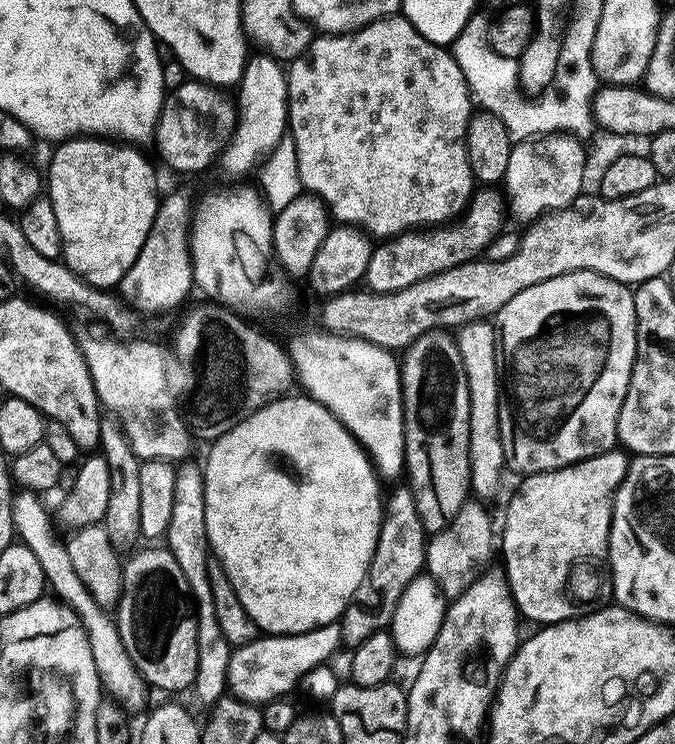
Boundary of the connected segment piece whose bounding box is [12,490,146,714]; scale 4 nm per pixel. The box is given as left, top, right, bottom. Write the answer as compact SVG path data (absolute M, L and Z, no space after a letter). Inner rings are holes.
M20 490L15 493L12 502L12 522L15 535L18 537L19 543L34 550L34 554L38 554L38 563L42 565L42 574L47 587L51 591L53 588L57 592L53 593L63 603L75 609L80 620L83 621L94 654L94 666L100 675L103 691L121 708L135 714L144 704L146 681L137 672L136 667L132 664L132 659L126 654L120 641L120 630L116 627L115 619L105 609L100 608L98 602L94 602L94 598L90 598L90 590L86 590L86 586L82 586L82 578L78 578L78 574L74 571L74 565L70 563L68 545L61 541L59 544L54 538L48 512L40 500L43 499L34 492Z

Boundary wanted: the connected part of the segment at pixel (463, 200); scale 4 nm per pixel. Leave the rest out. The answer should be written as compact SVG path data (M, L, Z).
M402 14L384 16L354 34L320 34L301 56L297 56L286 68L288 82L288 116L286 128L296 147L300 183L309 193L315 193L330 205L330 212L337 221L348 226L361 226L369 233L391 238L415 226L434 226L449 219L455 208L463 209L474 190L472 167L464 149L464 139L468 133L468 121L474 114L473 97L463 78L458 62L447 47L430 42L420 36L418 30Z

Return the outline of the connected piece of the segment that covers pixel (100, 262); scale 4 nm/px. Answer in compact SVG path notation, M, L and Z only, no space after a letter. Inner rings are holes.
M68 138L63 142L57 143L55 148L56 153L53 154L52 161L48 164L48 176L46 172L46 194L52 199L54 218L58 218L58 230L64 247L62 253L63 263L68 265L71 272L78 274L86 283L91 284L93 288L101 290L115 289L119 285L120 279L126 274L126 270L130 270L130 266L134 266L134 262L138 258L138 254L152 229L152 223L156 217L156 209L158 207L156 172L152 169L151 162L134 149L137 147L125 146L123 143L113 142L108 138Z

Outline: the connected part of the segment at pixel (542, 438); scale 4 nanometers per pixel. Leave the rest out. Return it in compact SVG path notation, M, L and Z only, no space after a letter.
M567 272L558 278L550 278L546 282L538 282L522 294L514 294L510 302L500 309L494 317L495 327L498 329L498 360L502 365L502 380L506 385L506 392L512 395L512 408L516 411L514 423L516 425L516 456L507 464L511 471L519 474L533 472L549 472L555 468L565 468L568 464L576 464L580 460L589 460L600 456L604 452L613 451L617 447L616 427L618 414L622 402L626 398L626 390L630 382L630 374L636 357L636 315L632 301L633 289L627 284L619 284L597 272Z

